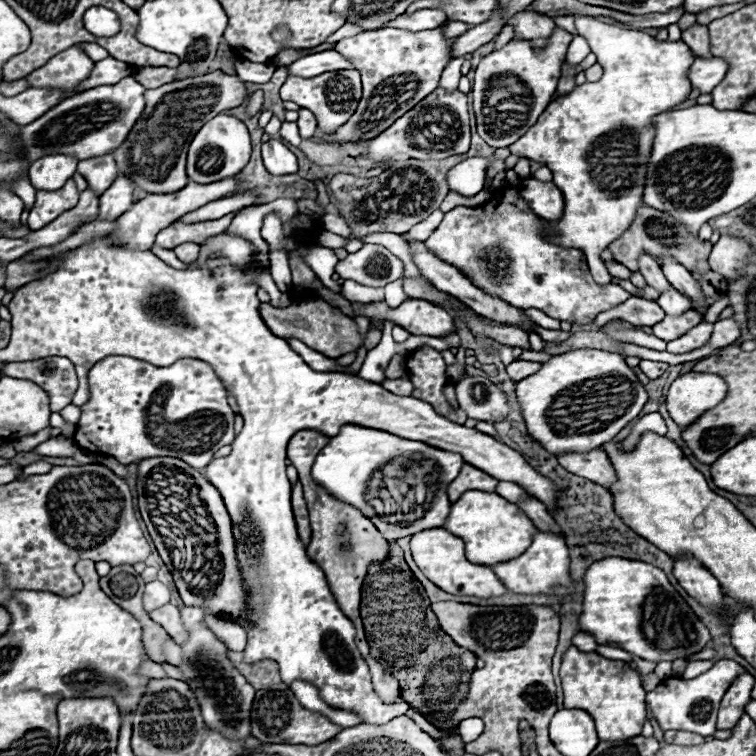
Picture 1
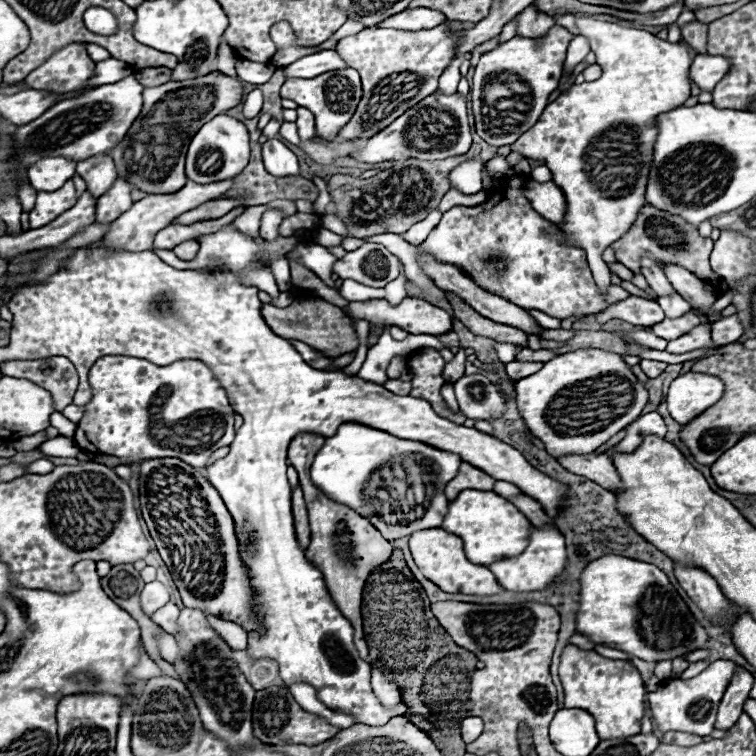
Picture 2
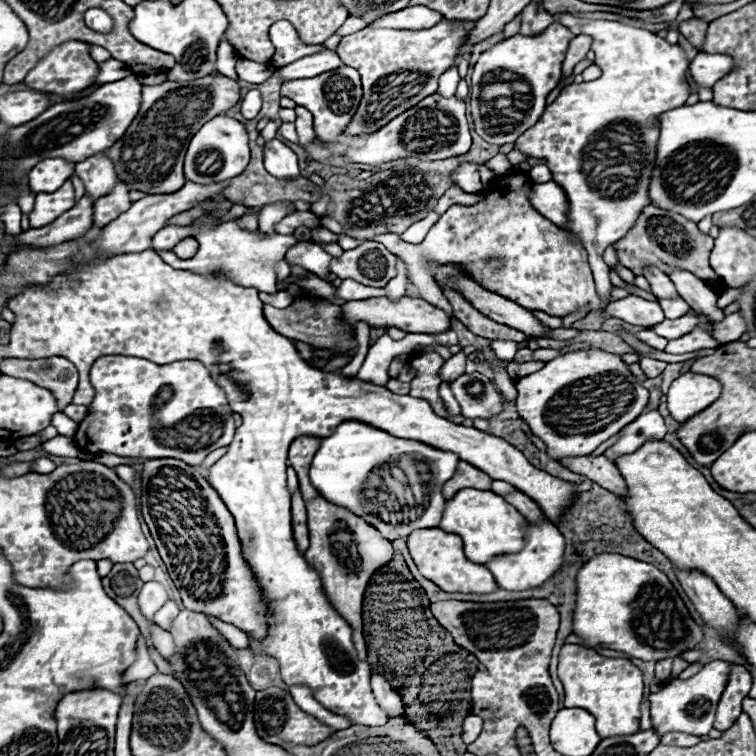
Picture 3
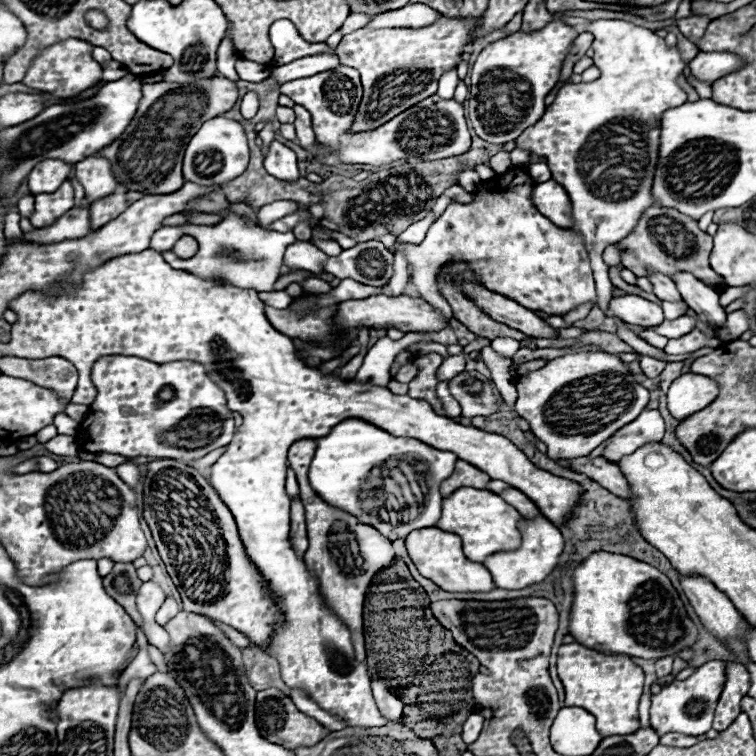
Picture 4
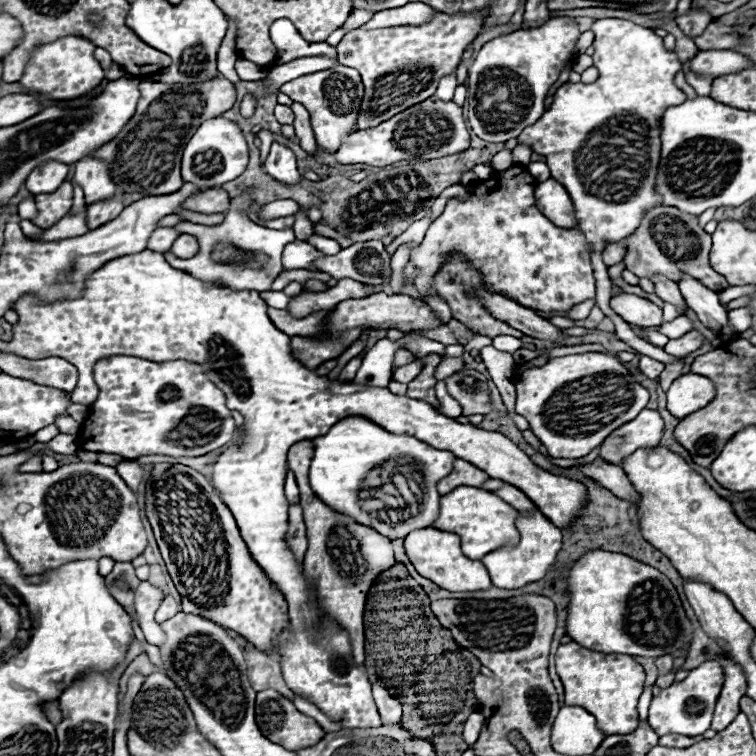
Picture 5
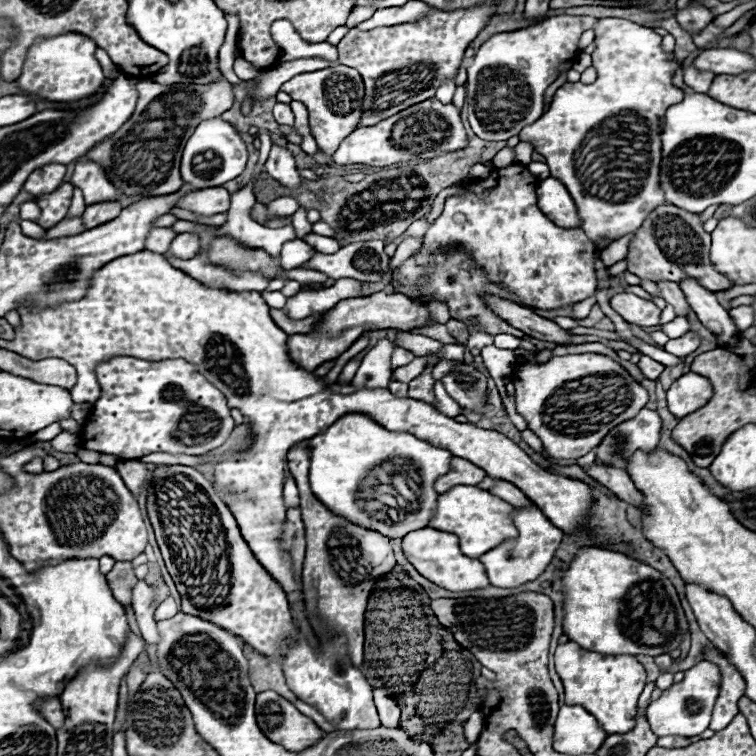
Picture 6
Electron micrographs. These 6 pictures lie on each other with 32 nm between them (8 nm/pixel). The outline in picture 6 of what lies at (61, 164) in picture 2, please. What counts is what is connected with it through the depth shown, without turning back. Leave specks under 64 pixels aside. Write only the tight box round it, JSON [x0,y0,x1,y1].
[24,164,66,198]

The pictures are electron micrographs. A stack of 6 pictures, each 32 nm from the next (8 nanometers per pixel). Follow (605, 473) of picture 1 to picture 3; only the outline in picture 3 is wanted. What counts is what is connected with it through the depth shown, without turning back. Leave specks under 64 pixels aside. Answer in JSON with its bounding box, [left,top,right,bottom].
[560,456,626,496]

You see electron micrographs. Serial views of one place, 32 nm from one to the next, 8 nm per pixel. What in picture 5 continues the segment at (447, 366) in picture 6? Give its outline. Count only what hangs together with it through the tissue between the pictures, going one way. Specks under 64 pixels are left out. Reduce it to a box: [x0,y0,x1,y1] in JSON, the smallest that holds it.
[434,358,465,380]

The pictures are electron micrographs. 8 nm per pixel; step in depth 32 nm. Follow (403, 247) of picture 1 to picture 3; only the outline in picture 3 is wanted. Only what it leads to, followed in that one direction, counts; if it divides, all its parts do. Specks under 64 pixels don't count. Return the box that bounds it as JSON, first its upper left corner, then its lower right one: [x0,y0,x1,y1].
[374,170,600,318]

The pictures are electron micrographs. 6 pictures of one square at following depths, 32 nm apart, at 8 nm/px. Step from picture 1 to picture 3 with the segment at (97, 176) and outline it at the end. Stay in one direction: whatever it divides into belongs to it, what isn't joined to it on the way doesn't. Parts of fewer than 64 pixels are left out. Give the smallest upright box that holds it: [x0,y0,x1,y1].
[76,154,116,200]

